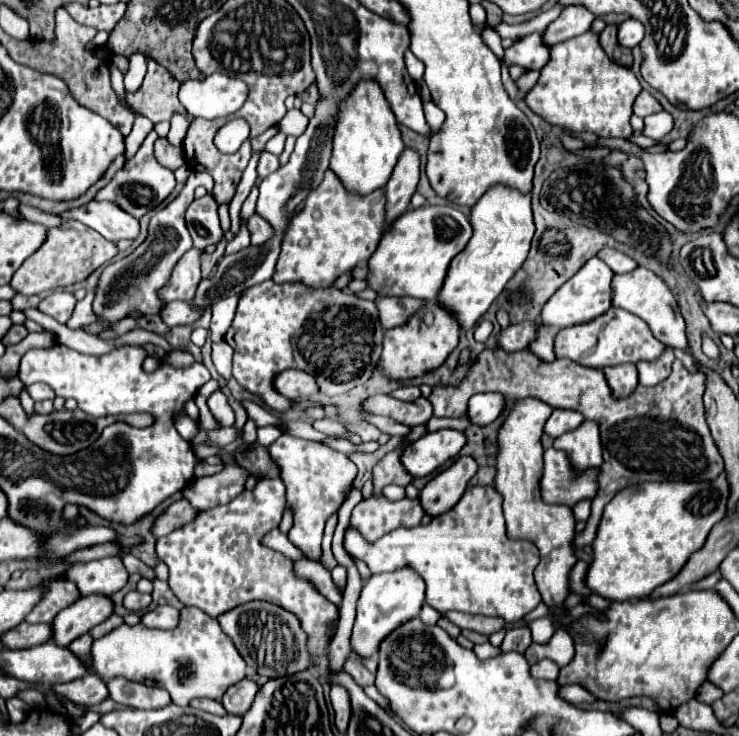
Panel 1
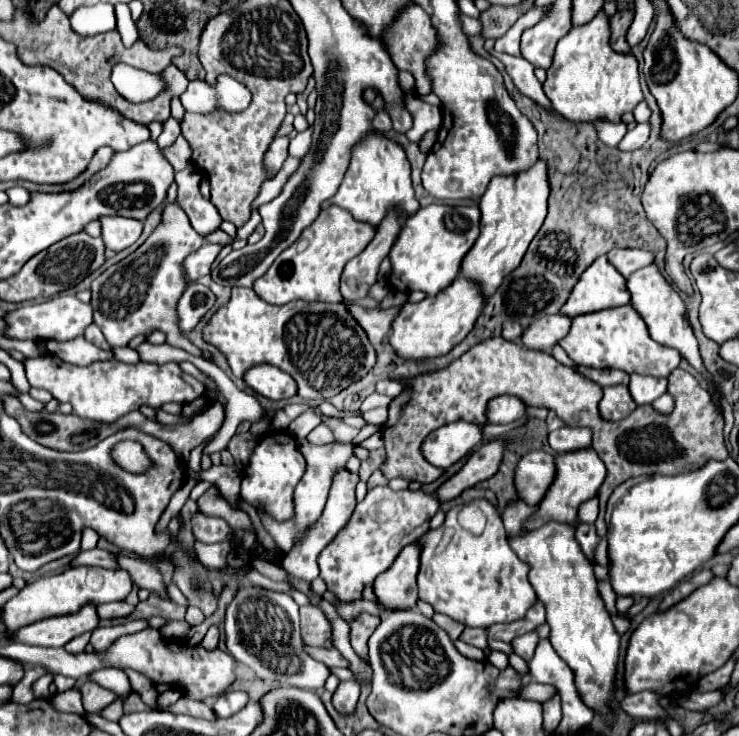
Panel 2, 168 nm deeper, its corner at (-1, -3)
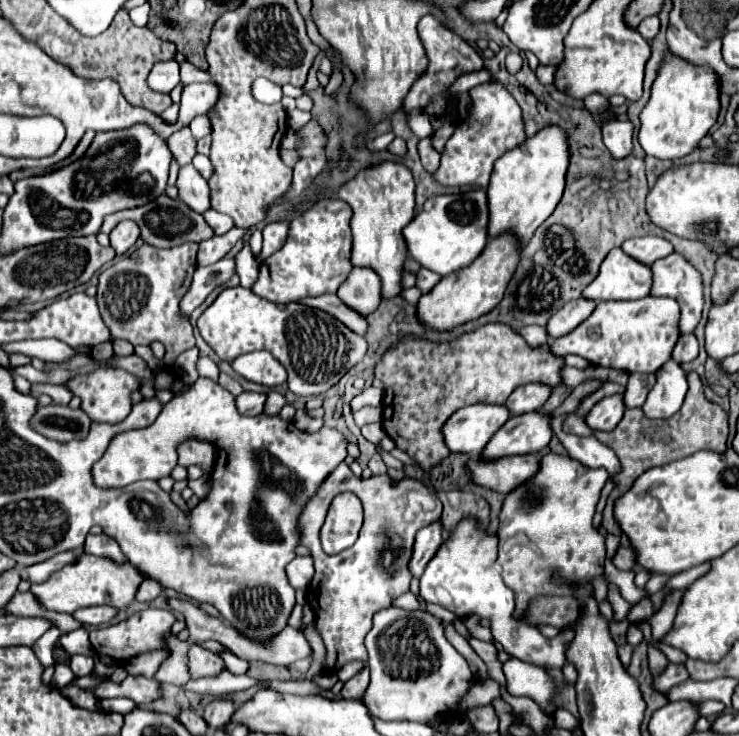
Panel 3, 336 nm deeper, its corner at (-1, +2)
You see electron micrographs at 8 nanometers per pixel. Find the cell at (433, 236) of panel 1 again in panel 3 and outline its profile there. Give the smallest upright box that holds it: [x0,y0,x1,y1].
[403,189,487,275]

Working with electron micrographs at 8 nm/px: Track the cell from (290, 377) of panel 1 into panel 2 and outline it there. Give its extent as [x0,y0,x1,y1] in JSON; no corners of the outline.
[245,364,297,400]

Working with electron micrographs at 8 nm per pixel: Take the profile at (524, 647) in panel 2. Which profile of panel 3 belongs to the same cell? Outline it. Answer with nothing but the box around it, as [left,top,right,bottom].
[421,519,573,669]

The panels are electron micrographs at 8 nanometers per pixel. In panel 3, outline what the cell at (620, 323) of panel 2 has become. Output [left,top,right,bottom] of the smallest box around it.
[549,297,679,373]

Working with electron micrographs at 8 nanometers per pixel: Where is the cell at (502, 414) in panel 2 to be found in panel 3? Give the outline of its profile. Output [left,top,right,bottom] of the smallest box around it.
[505,383,553,415]

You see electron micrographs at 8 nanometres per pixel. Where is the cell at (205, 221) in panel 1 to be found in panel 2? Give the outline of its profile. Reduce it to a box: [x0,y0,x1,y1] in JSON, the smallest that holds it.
[175,166,223,238]

